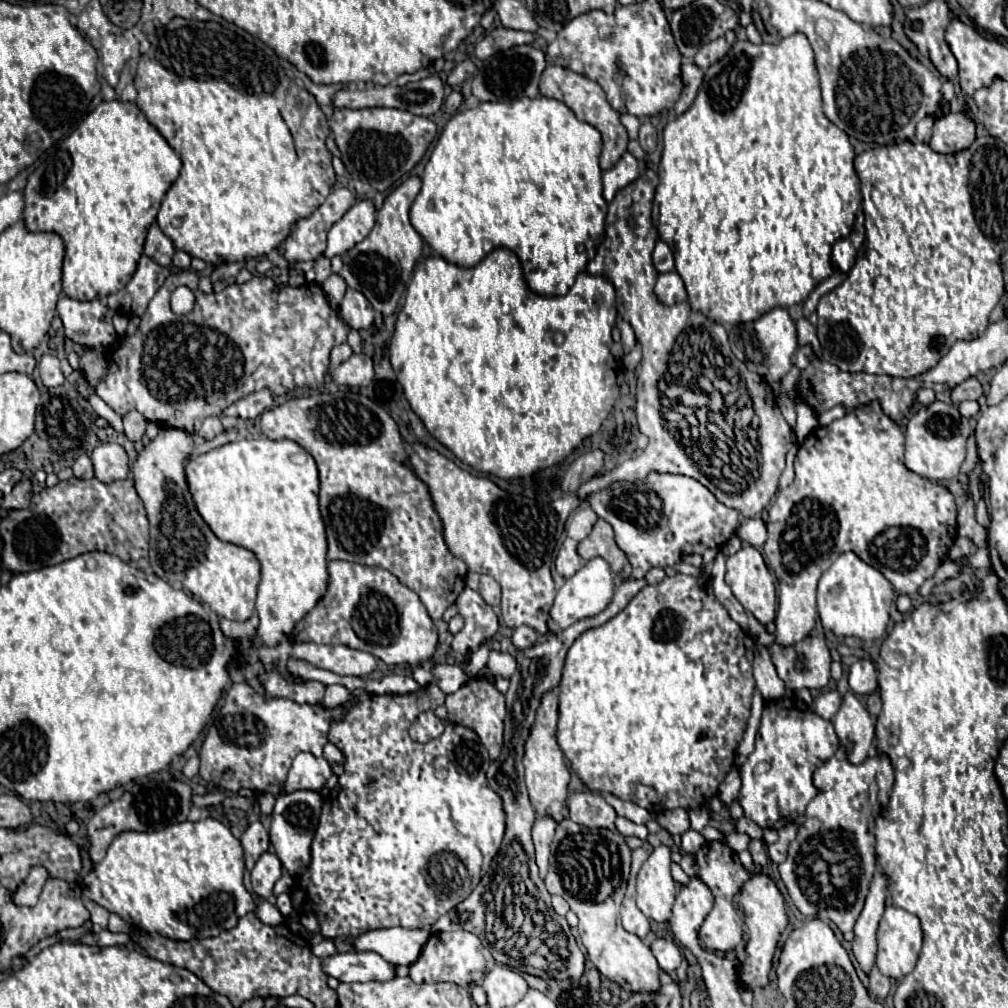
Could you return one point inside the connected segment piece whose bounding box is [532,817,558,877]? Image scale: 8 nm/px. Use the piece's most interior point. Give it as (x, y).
(543, 831)

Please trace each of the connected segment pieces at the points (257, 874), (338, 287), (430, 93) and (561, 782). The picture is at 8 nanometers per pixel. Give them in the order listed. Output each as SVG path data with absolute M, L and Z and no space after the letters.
M270 851L262 853L260 859L256 861L256 865L250 871L254 893L260 895L262 899L268 899L272 895L274 883L280 879L280 875L282 875L280 859L274 853L270 853Z
M330 275L330 277L322 283L322 287L324 287L324 291L326 291L332 307L338 311L338 309L340 309L340 303L342 303L342 297L344 297L344 293L346 293L346 289L348 289L346 283L344 283L344 279L340 279L340 275Z
M432 75L432 77L426 77L422 81L416 81L416 83L408 83L404 87L398 87L398 85L386 85L386 87L372 87L372 89L340 89L336 91L334 95L334 105L336 107L348 107L348 109L364 109L364 107L394 107L394 109L404 109L404 111L410 111L414 115L434 115L444 103L444 83L440 81L440 77Z
M548 691L542 695L540 705L536 709L534 725L530 727L530 735L524 745L524 769L526 769L526 787L530 793L530 801L538 815L552 815L556 821L568 817L566 797L568 797L568 781L570 773L564 763L564 753L556 741L556 721L558 721L558 693Z

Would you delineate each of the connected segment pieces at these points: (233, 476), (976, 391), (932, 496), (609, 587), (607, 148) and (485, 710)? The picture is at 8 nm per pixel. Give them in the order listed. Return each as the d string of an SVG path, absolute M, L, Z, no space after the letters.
M240 439L202 453L196 459L190 459L184 467L184 473L194 505L212 533L220 541L234 543L252 551L260 561L262 577L256 599L260 627L254 641L260 641L264 645L278 645L280 641L290 639L294 625L318 603L328 585L328 547L324 523L318 511L318 469L314 457L290 439Z
M970 377L970 379L966 379L964 383L960 383L960 385L956 385L954 389L952 389L952 403L954 405L960 405L962 401L968 401L968 399L978 399L982 395L982 385L980 385L980 381L978 379L974 379L974 377Z
M868 405L856 407L850 413L846 413L846 417L842 417L842 419L838 419L838 421L826 425L826 427L818 427L816 431L812 431L812 435L808 435L806 441L798 449L798 455L794 459L794 471L796 471L796 477L790 483L790 487L778 491L774 503L770 503L770 507L768 507L768 521L766 521L768 541L764 543L766 559L768 559L770 567L776 573L778 587L780 587L778 611L776 611L776 619L774 619L774 625L776 625L774 643L780 645L780 647L790 647L790 645L802 641L814 629L814 623L816 623L816 617L818 617L818 613L816 613L816 585L818 585L818 579L836 561L836 557L840 553L854 551L864 563L878 569L894 585L896 593L916 595L918 589L922 587L922 583L928 577L932 577L934 571L938 569L938 565L946 559L946 555L948 555L948 551L950 551L950 547L952 547L952 543L956 539L956 501L954 501L954 495L946 487L942 487L940 483L932 483L930 479L924 479L924 477L912 473L904 465L904 433L902 433L902 429L888 415L884 415L884 413L878 415Z
M594 557L594 559L586 561L584 567L576 575L566 579L564 587L558 591L556 601L550 609L548 629L552 633L560 633L560 631L564 631L566 627L570 627L572 623L576 623L584 617L598 615L600 611L604 611L608 607L608 603L612 601L612 595L614 595L614 577L612 577L610 565L602 557Z
M548 65L542 73L542 79L540 79L540 93L544 97L552 97L552 99L558 99L558 101L566 103L580 121L590 123L592 127L596 127L602 133L604 147L602 147L602 155L600 155L600 167L604 171L618 163L620 155L626 151L628 133L626 133L624 125L620 123L620 113L610 107L610 103L606 101L606 93L602 91L602 87L596 81L592 81L592 79L580 75L580 73L574 73L566 67Z
M472 677L464 687L460 687L456 693L446 695L446 709L448 709L448 721L456 725L464 725L480 737L480 743L488 749L490 759L498 759L502 751L502 731L504 731L504 717L506 717L506 699L504 695L494 687L492 681Z

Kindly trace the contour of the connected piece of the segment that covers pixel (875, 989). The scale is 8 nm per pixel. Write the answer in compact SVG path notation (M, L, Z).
M874 967L870 973L870 993L876 995L878 999L886 999L888 991L890 991L890 979L880 975L880 971Z

